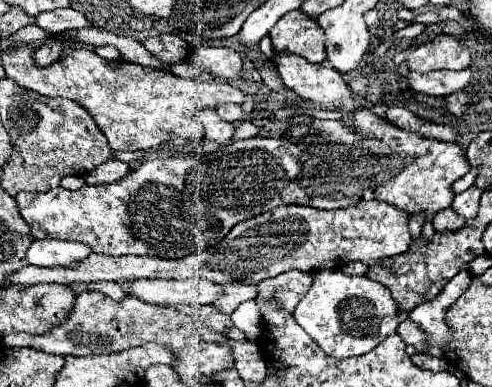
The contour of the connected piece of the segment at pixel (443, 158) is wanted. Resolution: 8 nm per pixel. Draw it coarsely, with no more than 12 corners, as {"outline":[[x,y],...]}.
{"outline":[[369,109],[301,143],[159,157],[117,183],[19,193],[33,239],[103,255],[217,245],[279,205],[429,217],[459,143]]}

